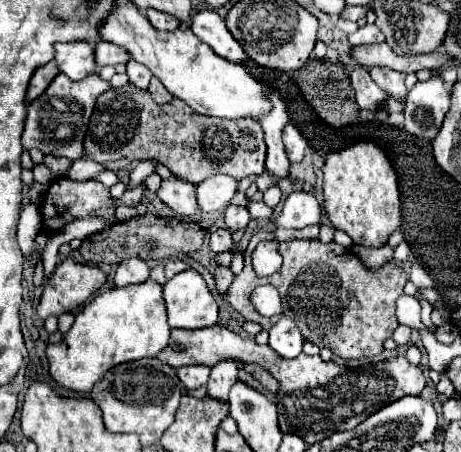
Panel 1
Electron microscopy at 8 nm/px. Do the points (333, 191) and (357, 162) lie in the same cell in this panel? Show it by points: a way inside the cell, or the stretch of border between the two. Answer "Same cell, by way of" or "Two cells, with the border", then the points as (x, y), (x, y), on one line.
Same cell, by way of (348, 180)

